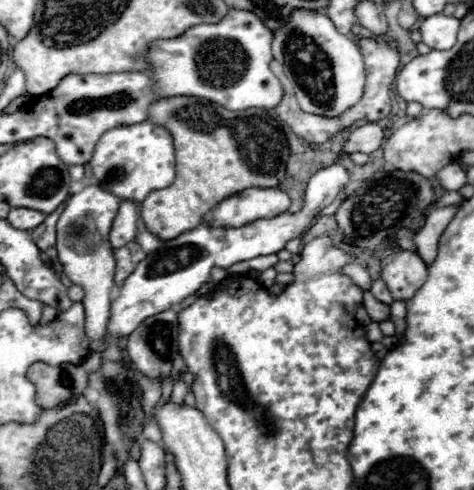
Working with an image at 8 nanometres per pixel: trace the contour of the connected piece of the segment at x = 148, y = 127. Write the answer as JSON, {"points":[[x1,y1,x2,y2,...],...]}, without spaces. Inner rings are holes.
{"points":[[138,122,108,130,96,142,96,150,88,162,96,184,106,192,112,192,120,200,142,202,152,190,166,188,174,182,174,144,164,126,154,122]]}

